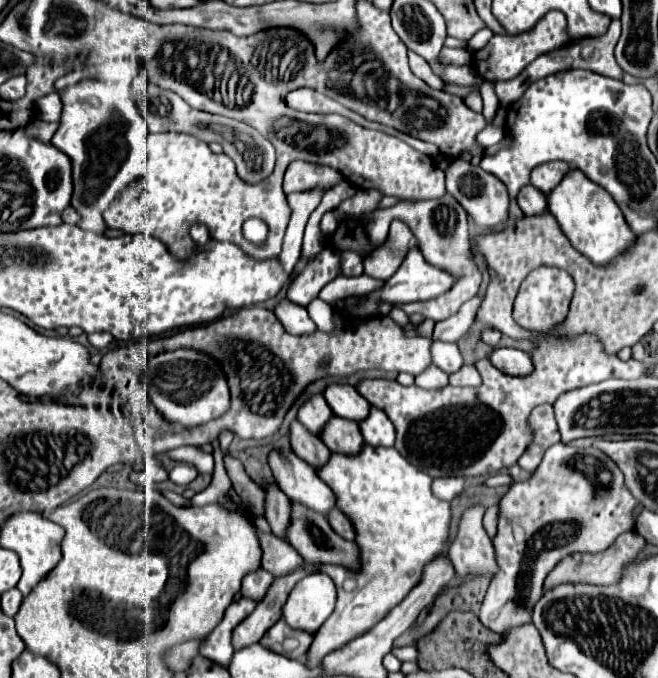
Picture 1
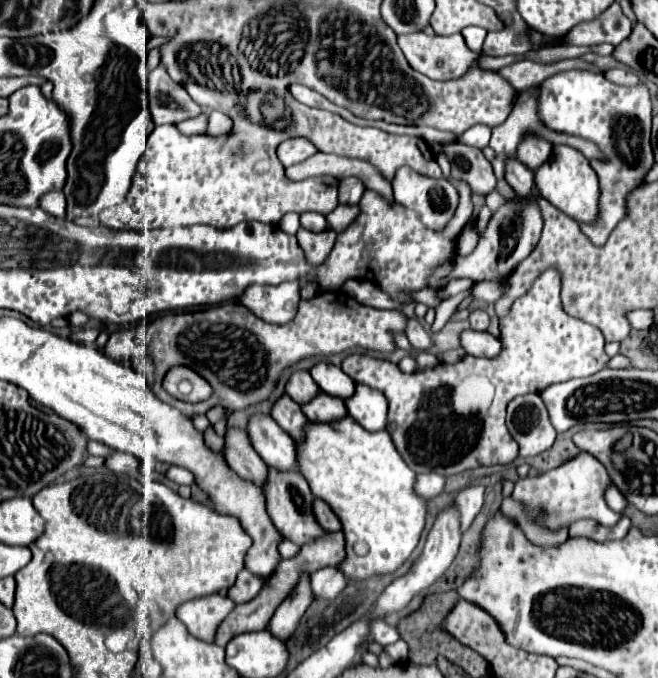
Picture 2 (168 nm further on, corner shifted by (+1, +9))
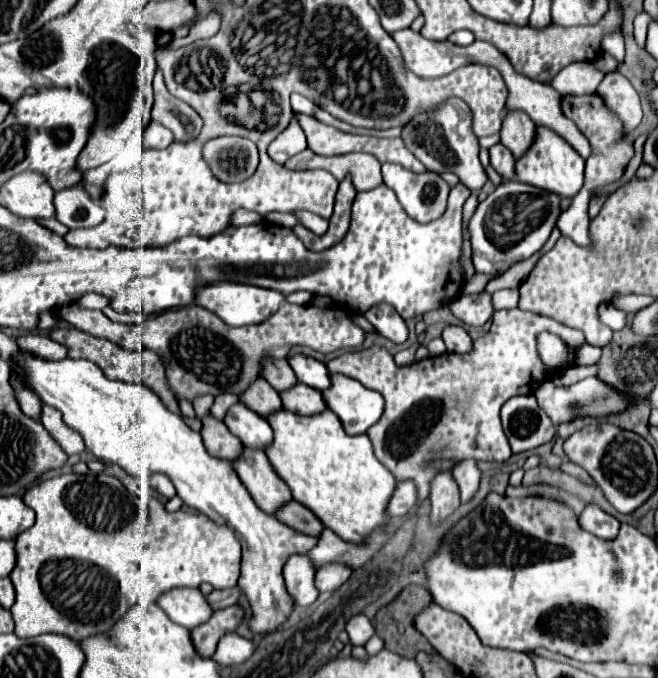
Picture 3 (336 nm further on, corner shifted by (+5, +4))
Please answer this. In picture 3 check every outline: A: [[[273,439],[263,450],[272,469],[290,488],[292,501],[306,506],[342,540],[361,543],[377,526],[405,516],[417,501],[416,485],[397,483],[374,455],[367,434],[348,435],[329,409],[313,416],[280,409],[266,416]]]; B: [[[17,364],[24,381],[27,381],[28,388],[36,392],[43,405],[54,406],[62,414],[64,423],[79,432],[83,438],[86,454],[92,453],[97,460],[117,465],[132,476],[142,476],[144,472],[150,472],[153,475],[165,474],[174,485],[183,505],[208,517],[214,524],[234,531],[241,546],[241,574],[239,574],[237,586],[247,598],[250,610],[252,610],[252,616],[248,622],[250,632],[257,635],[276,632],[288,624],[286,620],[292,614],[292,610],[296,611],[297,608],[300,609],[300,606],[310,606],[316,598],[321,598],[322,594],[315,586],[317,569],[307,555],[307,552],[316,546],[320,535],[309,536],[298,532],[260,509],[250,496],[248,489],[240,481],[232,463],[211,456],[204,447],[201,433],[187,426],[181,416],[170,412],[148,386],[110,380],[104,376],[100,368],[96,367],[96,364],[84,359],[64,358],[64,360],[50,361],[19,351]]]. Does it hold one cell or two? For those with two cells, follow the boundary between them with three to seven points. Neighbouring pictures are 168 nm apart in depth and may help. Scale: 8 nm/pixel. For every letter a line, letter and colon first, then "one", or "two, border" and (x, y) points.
A: two, border (397, 483), (385, 507), (386, 513), (393, 517)
B: two, border (306, 555), (292, 555), (285, 562), (282, 569), (285, 588), (293, 598), (296, 608)

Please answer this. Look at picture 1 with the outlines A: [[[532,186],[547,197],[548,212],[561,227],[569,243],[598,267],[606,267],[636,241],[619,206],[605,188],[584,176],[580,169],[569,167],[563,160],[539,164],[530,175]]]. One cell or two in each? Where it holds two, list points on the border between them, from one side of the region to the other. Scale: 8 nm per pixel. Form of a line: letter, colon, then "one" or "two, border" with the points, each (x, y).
A: two, border (570, 167), (557, 185), (549, 193), (545, 194)

